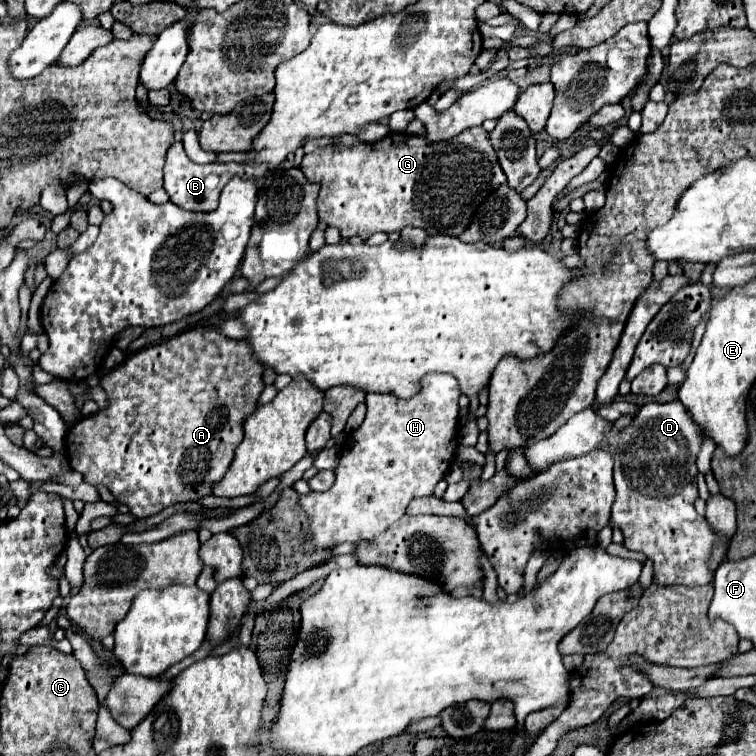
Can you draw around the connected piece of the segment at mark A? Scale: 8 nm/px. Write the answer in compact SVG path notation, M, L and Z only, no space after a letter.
M210 325L194 327L130 355L100 381L108 395L108 409L80 419L66 433L70 469L82 473L84 481L94 487L108 487L138 519L156 515L170 505L210 495L212 485L224 477L234 459L234 449L244 435L246 417L258 407L258 397L266 387L262 371L264 365L252 357L252 347L246 341L228 339L218 327Z

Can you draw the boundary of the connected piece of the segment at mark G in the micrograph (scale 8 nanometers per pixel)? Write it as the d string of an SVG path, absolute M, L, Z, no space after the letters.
M472 127L464 133L460 133L456 139L450 139L446 143L436 143L436 145L428 145L424 141L424 137L416 137L416 135L406 135L406 133L388 133L382 141L376 141L376 143L360 143L360 145L352 145L352 147L346 147L344 151L334 151L332 147L322 147L322 149L316 149L312 153L306 153L304 159L302 159L302 165L300 165L302 173L306 175L306 179L310 183L318 183L320 185L320 193L318 193L318 215L320 215L320 221L324 221L326 225L330 227L336 227L340 231L340 235L344 239L350 239L350 237L362 237L364 241L378 233L378 231L384 231L384 233L392 233L392 231L402 231L404 227L420 227L424 229L428 235L452 235L452 237L460 237L468 225L472 223L472 217L474 217L474 209L492 193L496 191L498 187L506 185L506 175L498 163L498 157L496 157L496 151L492 149L492 143L490 143L490 135L484 127Z

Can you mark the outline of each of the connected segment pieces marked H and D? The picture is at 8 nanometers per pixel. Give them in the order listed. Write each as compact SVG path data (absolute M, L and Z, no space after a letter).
M428 373L422 379L422 391L410 399L398 399L394 395L368 393L366 395L366 419L350 433L348 441L342 445L340 463L336 467L336 483L326 493L308 493L300 497L302 509L310 519L310 539L304 543L306 551L316 547L334 547L346 541L372 541L376 535L384 533L394 521L398 521L408 503L416 497L432 495L436 485L446 477L456 455L458 439L458 381L448 373Z
M672 401L664 405L646 403L642 407L642 415L636 415L632 423L624 427L622 431L618 431L614 423L604 421L600 415L596 415L594 409L584 409L578 415L574 415L564 427L560 427L552 437L526 445L526 459L536 471L542 471L556 461L586 455L602 445L612 453L612 459L614 459L616 501L612 505L612 525L622 531L626 549L642 551L654 563L654 581L658 585L696 587L696 585L712 583L712 573L708 571L706 561L718 537L712 531L712 527L708 527L708 521L700 517L694 509L694 501L698 499L696 457L700 453L702 435L694 419L686 413L684 405L680 401Z

